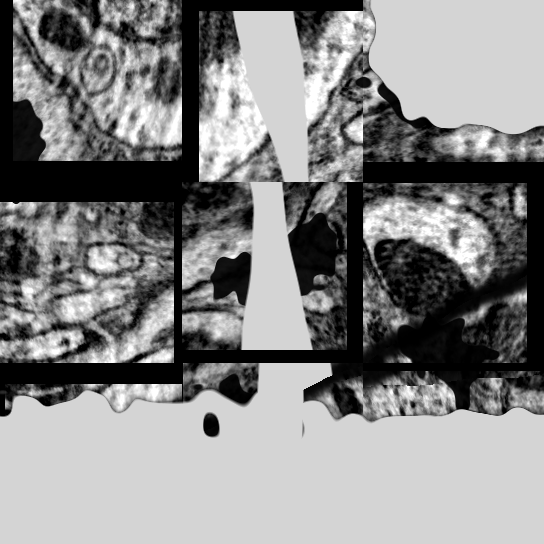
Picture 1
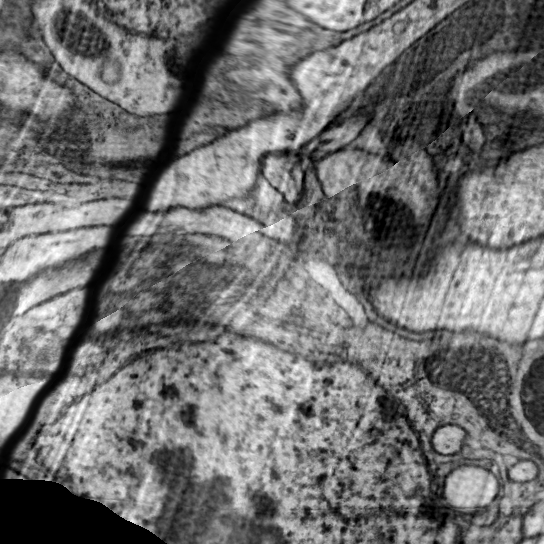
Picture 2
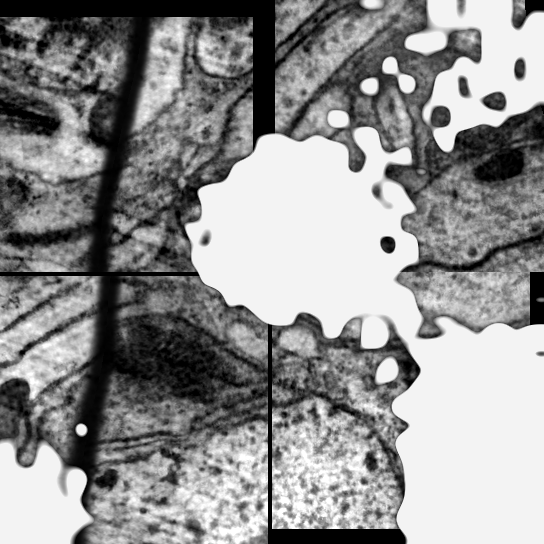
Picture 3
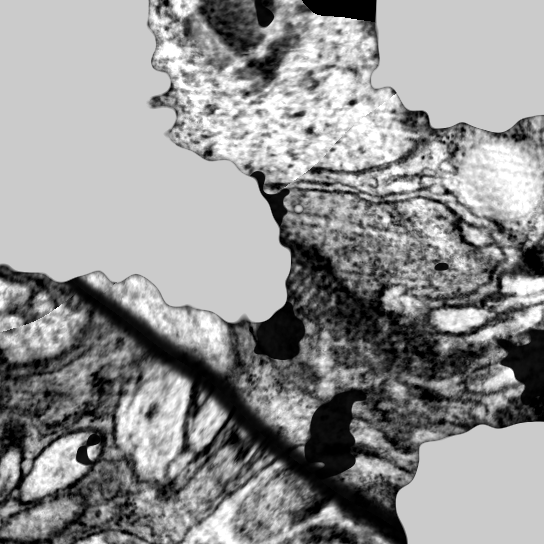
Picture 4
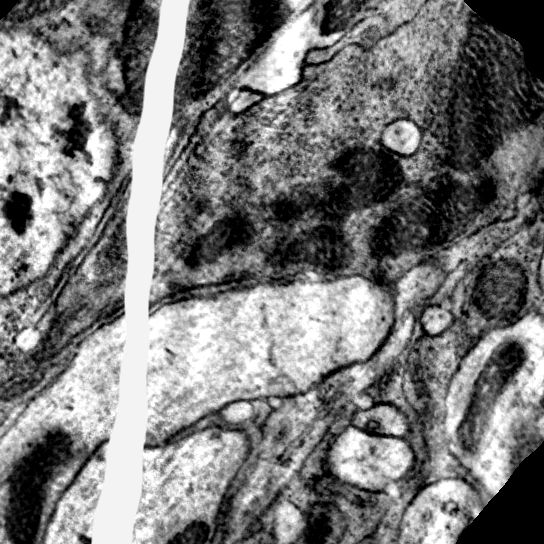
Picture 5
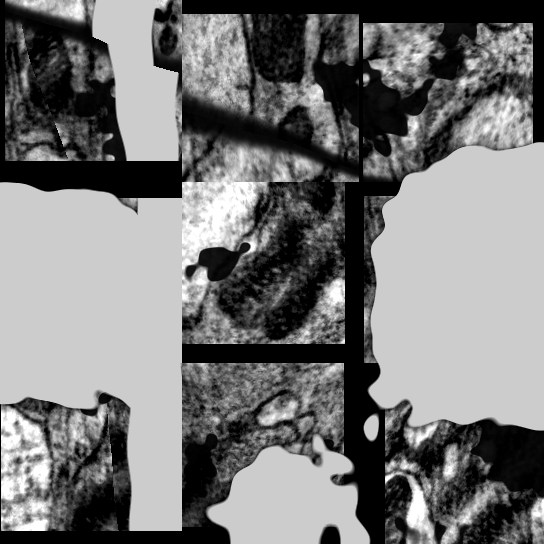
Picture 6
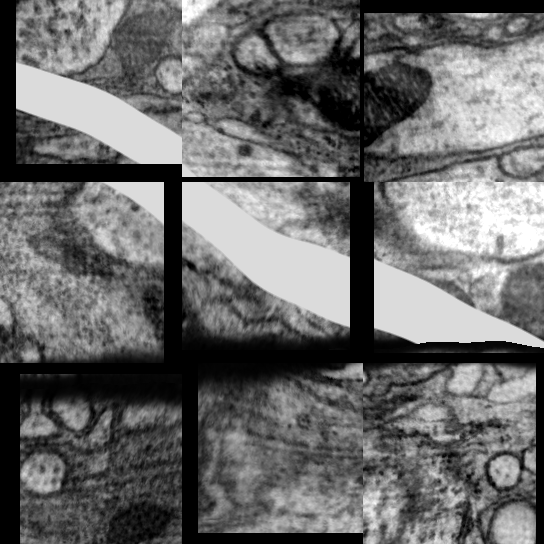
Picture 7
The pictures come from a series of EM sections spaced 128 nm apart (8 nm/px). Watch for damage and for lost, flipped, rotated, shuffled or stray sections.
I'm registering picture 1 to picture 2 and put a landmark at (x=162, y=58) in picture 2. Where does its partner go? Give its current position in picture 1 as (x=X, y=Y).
(x=149, y=55)

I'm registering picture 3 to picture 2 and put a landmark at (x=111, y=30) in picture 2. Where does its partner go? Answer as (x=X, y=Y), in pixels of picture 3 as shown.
(x=29, y=100)

